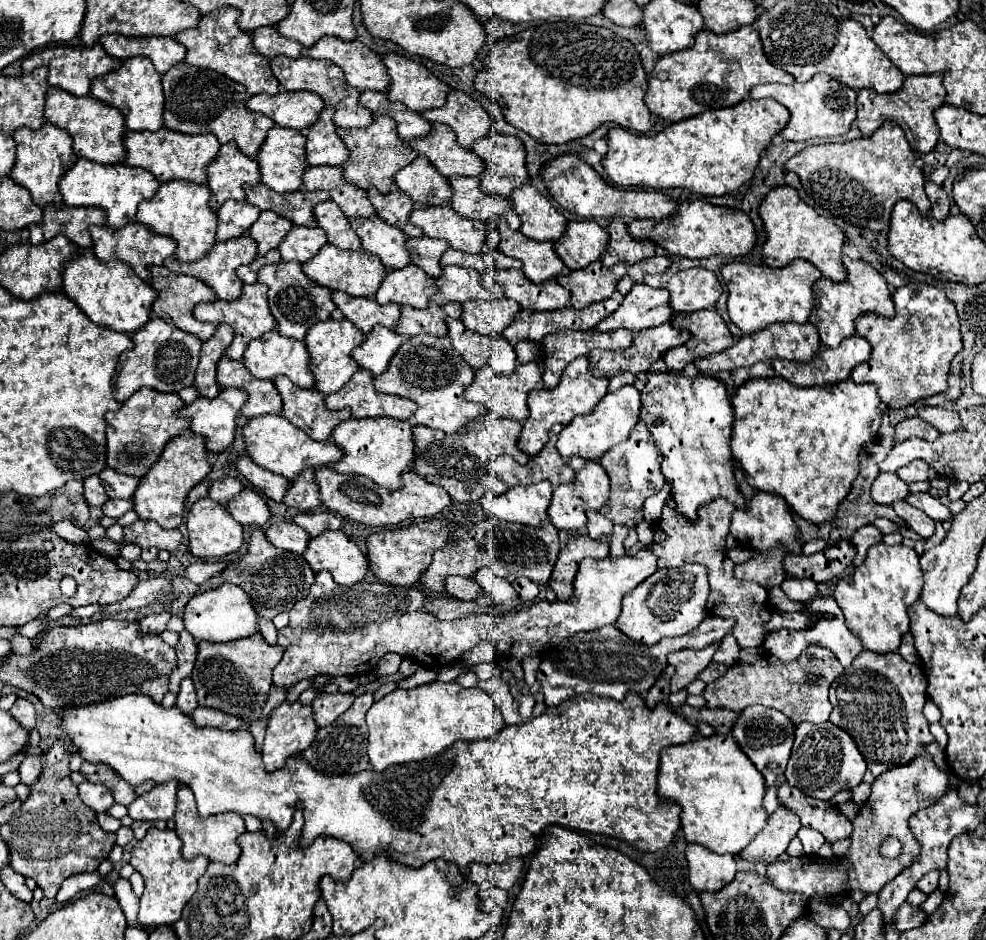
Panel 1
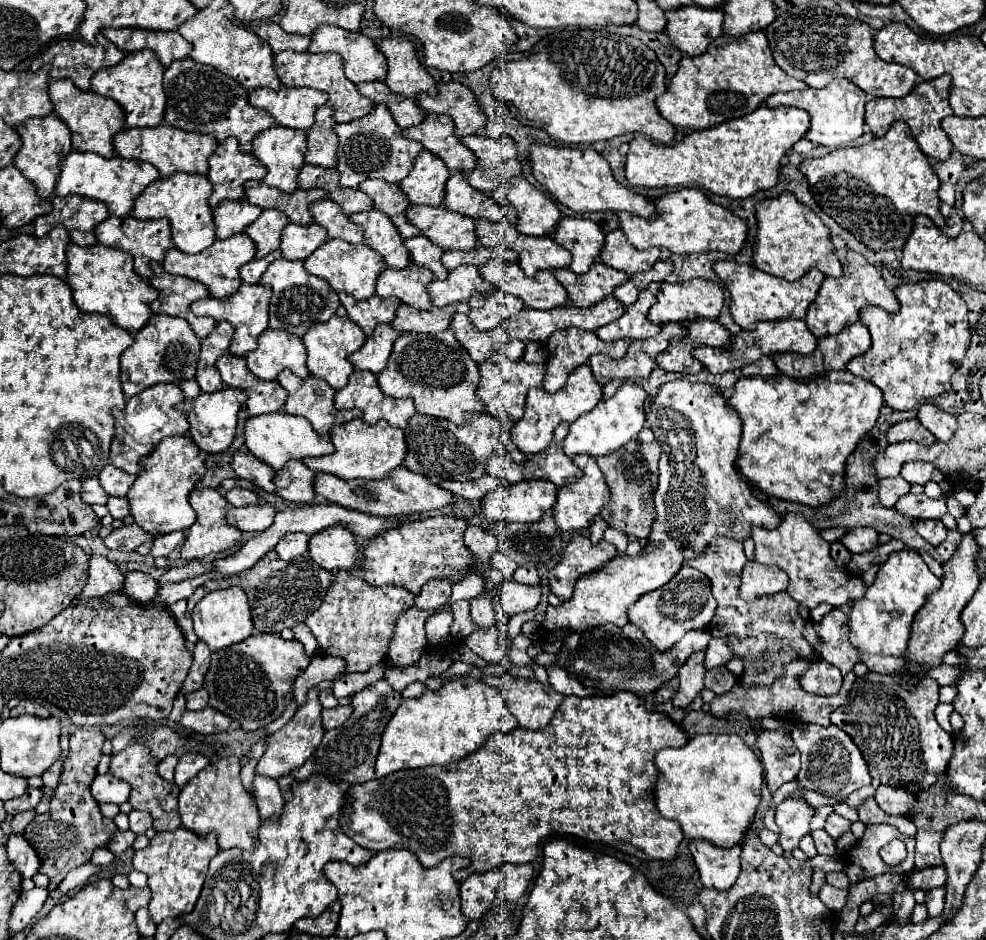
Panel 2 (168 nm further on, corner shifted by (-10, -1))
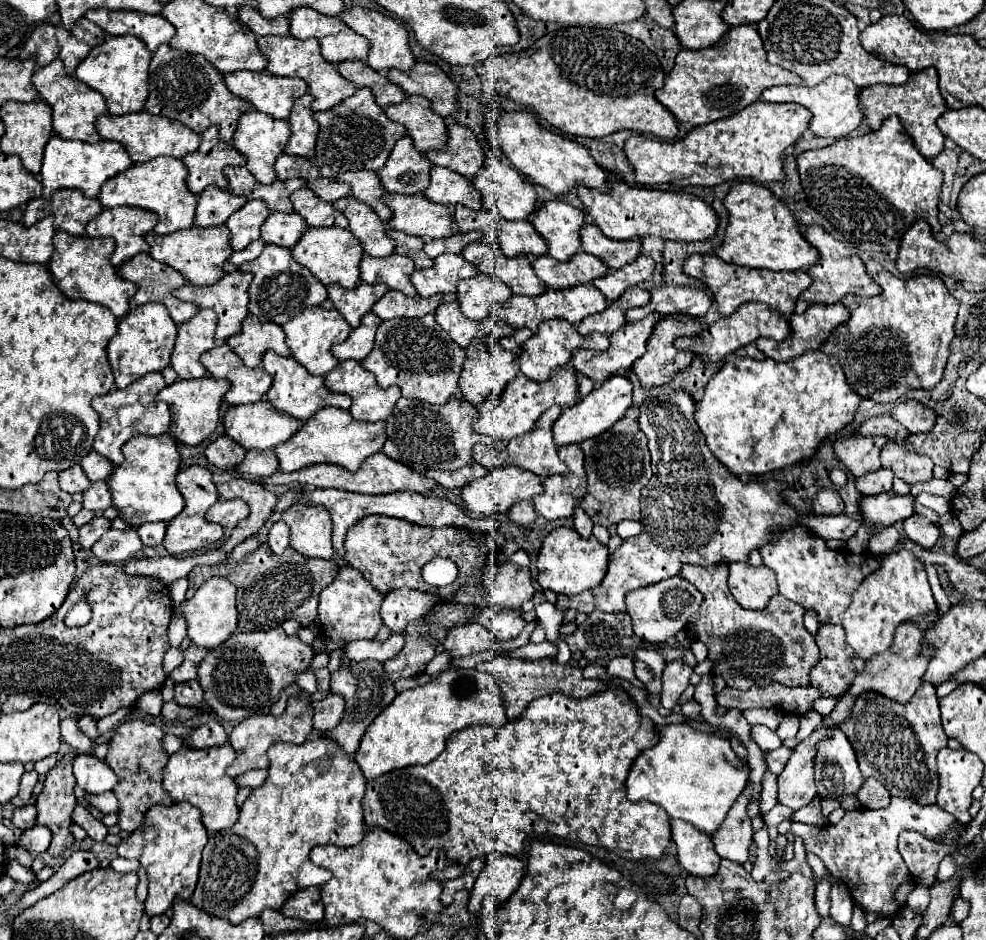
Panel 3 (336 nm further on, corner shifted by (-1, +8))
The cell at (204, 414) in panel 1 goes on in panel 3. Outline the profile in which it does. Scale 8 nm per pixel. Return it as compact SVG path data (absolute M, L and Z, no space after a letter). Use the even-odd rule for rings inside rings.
M202 377L202 379L188 379L188 381L174 381L172 385L166 385L158 393L158 401L168 403L170 407L170 435L186 445L198 445L204 439L208 439L214 429L218 427L218 411L220 411L220 401L224 399L224 393L230 389L230 381L220 381L214 377Z

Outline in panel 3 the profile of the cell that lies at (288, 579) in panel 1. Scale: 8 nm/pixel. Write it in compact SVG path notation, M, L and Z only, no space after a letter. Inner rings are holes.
M262 543L256 551L252 551L250 555L242 557L242 559L236 561L236 563L228 561L228 565L234 565L234 567L232 567L232 573L230 573L226 579L228 579L230 583L234 583L236 589L238 589L238 633L248 633L248 631L268 631L268 629L280 627L280 623L286 621L286 619L298 619L302 625L310 625L310 623L316 619L316 613L318 613L318 595L320 595L320 591L322 591L326 585L330 585L332 579L338 575L338 565L336 565L336 561L328 561L328 559L308 559L308 557L302 557L300 553L296 553L292 547L288 547L282 555L274 555L266 543Z

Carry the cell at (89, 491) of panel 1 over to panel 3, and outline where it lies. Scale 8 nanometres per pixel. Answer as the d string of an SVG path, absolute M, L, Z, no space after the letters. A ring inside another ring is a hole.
M72 465L70 469L58 473L58 485L62 491L74 495L74 493L84 493L84 489L90 487L90 481L80 465Z

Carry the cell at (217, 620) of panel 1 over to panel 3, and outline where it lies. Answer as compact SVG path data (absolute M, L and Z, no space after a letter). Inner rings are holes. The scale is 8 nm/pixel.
M224 577L208 579L198 587L192 599L182 601L182 615L186 619L190 641L204 649L216 649L216 645L222 645L236 631L236 587Z

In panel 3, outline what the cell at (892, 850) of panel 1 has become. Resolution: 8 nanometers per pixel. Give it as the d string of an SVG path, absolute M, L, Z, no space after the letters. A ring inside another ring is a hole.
M892 797L890 805L884 809L874 811L874 809L860 807L860 809L848 811L840 819L840 823L826 825L826 827L798 823L792 819L792 813L794 813L792 809L778 803L768 813L762 813L764 827L776 827L782 821L790 821L792 823L790 831L804 841L804 849L808 853L818 855L824 861L824 865L830 869L830 875L840 879L848 887L854 905L864 915L876 913L880 917L894 917L906 905L908 893L916 887L912 873L908 871L908 867L896 849L898 835L904 829L910 829L924 835L926 839L940 841L950 831L952 823L956 823L956 817L952 817L938 805L922 807L914 803L912 799L902 799L902 797Z

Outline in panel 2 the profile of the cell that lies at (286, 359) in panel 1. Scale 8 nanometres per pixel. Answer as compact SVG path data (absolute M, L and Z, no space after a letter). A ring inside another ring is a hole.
M267 328L259 336L257 350L249 352L247 368L261 380L275 380L279 372L289 368L299 378L307 378L307 350L299 336L293 336L285 330Z

